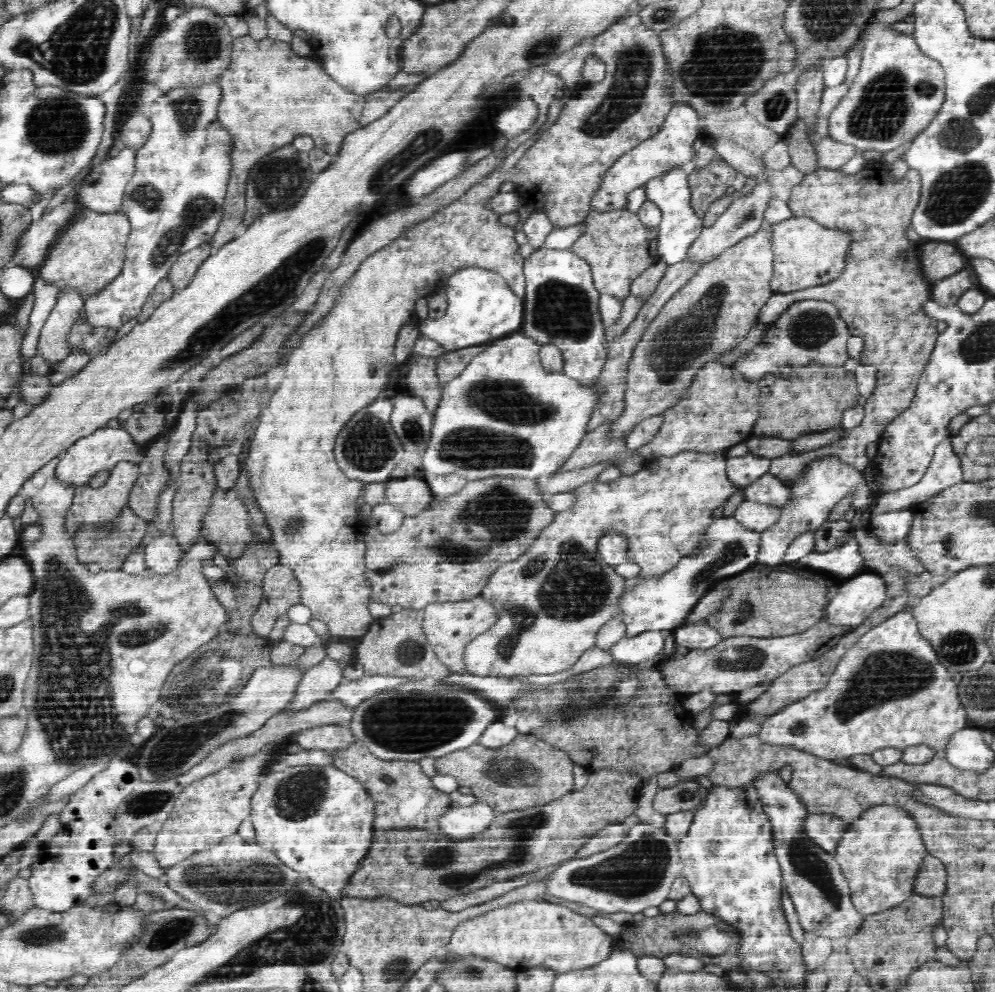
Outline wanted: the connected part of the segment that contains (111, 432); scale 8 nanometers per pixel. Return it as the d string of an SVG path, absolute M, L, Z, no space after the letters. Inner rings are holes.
M112 425L104 426L89 436L82 437L61 454L61 460L55 472L56 479L71 484L75 490L78 486L89 484L90 479L94 478L98 472L112 471L118 462L132 460L132 463L136 462L138 466L142 462L141 453L143 450L136 447L126 430Z

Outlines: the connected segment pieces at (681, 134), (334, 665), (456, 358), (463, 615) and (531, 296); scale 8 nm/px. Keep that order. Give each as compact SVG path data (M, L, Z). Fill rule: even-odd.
M677 101L673 104L663 127L652 139L646 139L636 148L629 149L614 161L597 182L594 196L590 198L589 210L591 212L619 211L626 208L631 192L652 180L654 176L661 175L674 165L682 165L690 169L694 148L692 145L698 138L703 138L701 133L701 118L698 111L694 110L686 101Z
M326 657L320 664L304 670L304 676L300 680L296 696L294 696L294 699L282 711L298 712L298 710L314 706L316 702L329 700L332 690L340 686L344 666L344 664L337 660Z
M485 341L484 344L476 344L454 351L445 351L445 353L437 356L435 358L435 371L440 384L444 385L446 381L458 376L471 363L471 360L490 344L490 341Z
M481 595L464 601L432 603L423 608L425 612L424 632L428 637L435 655L443 661L452 673L464 673L464 648L478 633L485 632L495 621L492 606L484 602Z
M540 248L532 252L532 254L525 259L523 266L523 272L526 280L525 295L523 297L524 301L524 318L523 323L520 328L521 332L526 333L528 337L536 341L539 345L544 344L554 344L556 348L561 350L561 354L564 359L564 370L563 373L574 380L579 381L580 385L588 385L590 381L597 380L600 376L604 364L606 364L608 356L608 342L609 339L606 338L605 326L602 324L601 314L599 311L599 296L601 292L595 287L594 277L591 273L591 265L588 264L587 260L580 257L578 254L571 251L571 249L556 249L556 248Z

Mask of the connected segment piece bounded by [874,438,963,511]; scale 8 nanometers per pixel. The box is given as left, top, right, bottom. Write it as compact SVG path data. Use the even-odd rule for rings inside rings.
M950 438L938 444L932 457L930 467L918 484L884 495L874 511L911 508L919 502L928 500L936 493L942 492L945 488L963 481L961 461L953 451Z

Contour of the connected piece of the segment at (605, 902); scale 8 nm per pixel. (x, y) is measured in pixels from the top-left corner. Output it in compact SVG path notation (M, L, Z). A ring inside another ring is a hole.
M640 821L633 825L626 838L610 850L588 858L574 857L547 873L545 895L572 900L578 905L600 913L642 913L649 907L659 907L669 899L673 882L683 872L678 839L656 825Z

